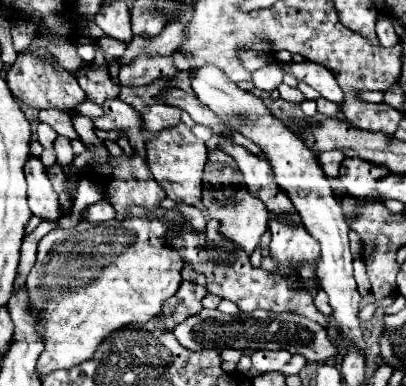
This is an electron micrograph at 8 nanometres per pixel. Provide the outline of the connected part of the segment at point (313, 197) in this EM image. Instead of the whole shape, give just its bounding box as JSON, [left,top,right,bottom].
[191,66,365,348]

